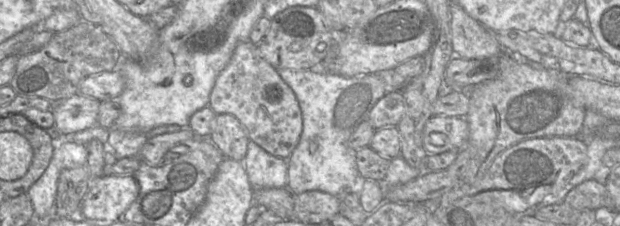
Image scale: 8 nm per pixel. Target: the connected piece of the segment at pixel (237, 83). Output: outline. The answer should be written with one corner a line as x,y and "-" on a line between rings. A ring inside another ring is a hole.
250,40
236,46
228,64
217,76
209,107
217,115
236,117
246,129
249,139
273,156
288,159
299,144
303,117
297,97

